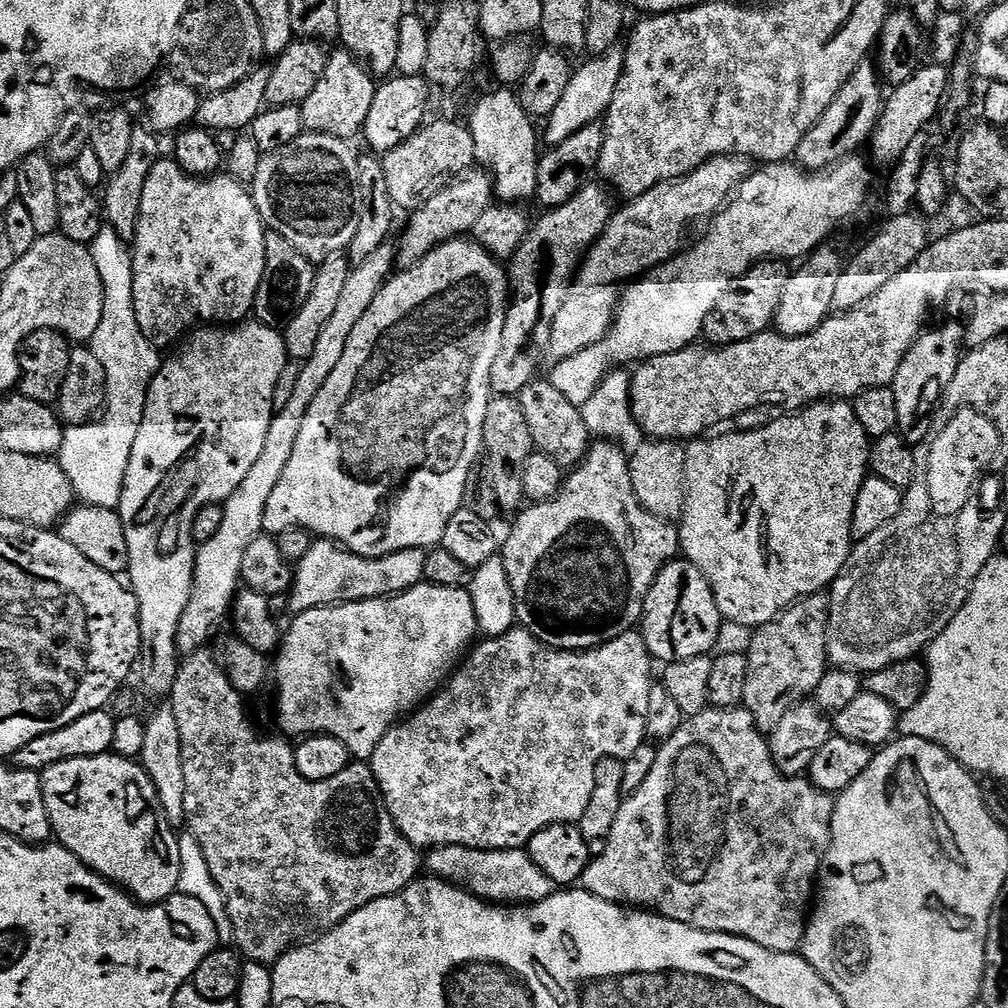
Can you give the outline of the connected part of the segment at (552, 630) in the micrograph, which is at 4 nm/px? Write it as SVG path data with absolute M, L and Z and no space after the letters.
M593 443L585 454L582 463L577 464L567 473L564 487L559 494L552 500L525 507L513 520L516 521L513 522L508 537L505 540L503 537L502 540L502 559L506 574L510 578L510 586L514 590L516 618L519 627L525 628L530 634L534 634L538 640L547 644L549 648L558 648L562 652L585 652L591 648L602 646L622 634L633 631L641 623L644 615L644 600L648 596L650 586L654 586L656 575L664 569L665 564L681 555L679 527L667 520L659 520L657 516L650 514L641 506L634 494L634 486L630 482L628 457L614 443Z

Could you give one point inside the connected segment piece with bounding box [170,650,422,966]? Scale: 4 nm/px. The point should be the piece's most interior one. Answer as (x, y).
(293, 857)

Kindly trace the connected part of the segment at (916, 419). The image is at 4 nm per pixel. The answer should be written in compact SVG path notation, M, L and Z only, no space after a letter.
M944 324L941 328L923 331L912 344L912 349L898 366L898 374L891 382L894 402L898 406L899 435L909 444L919 446L932 435L933 413L941 403L944 390L950 386L965 351L964 324Z

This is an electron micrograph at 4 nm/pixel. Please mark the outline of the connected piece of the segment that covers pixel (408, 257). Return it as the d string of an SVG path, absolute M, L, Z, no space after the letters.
M468 170L455 182L445 183L444 186L441 192L434 193L409 218L396 254L396 264L401 269L412 268L447 240L467 237L472 231L474 222L478 222L478 218L482 218L482 214L486 214L486 210L494 203L494 185L487 171Z

